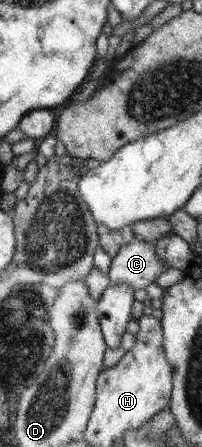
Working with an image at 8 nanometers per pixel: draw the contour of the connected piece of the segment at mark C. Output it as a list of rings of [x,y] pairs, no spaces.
[[[134,239],[119,247],[108,276],[111,283],[125,283],[135,290],[156,284],[155,280],[169,268],[157,255],[155,241]]]

